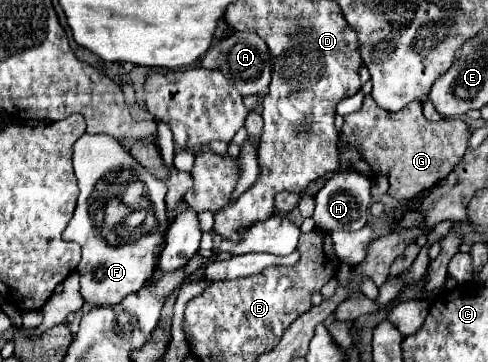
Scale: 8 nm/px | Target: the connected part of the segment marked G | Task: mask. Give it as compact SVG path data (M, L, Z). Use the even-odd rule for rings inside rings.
M365 96L359 112L345 116L341 138L349 150L339 158L339 170L355 170L363 174L387 174L389 194L407 202L433 184L443 180L467 150L469 130L461 118L429 122L423 116L421 102L411 102L405 110L385 112L371 96Z

